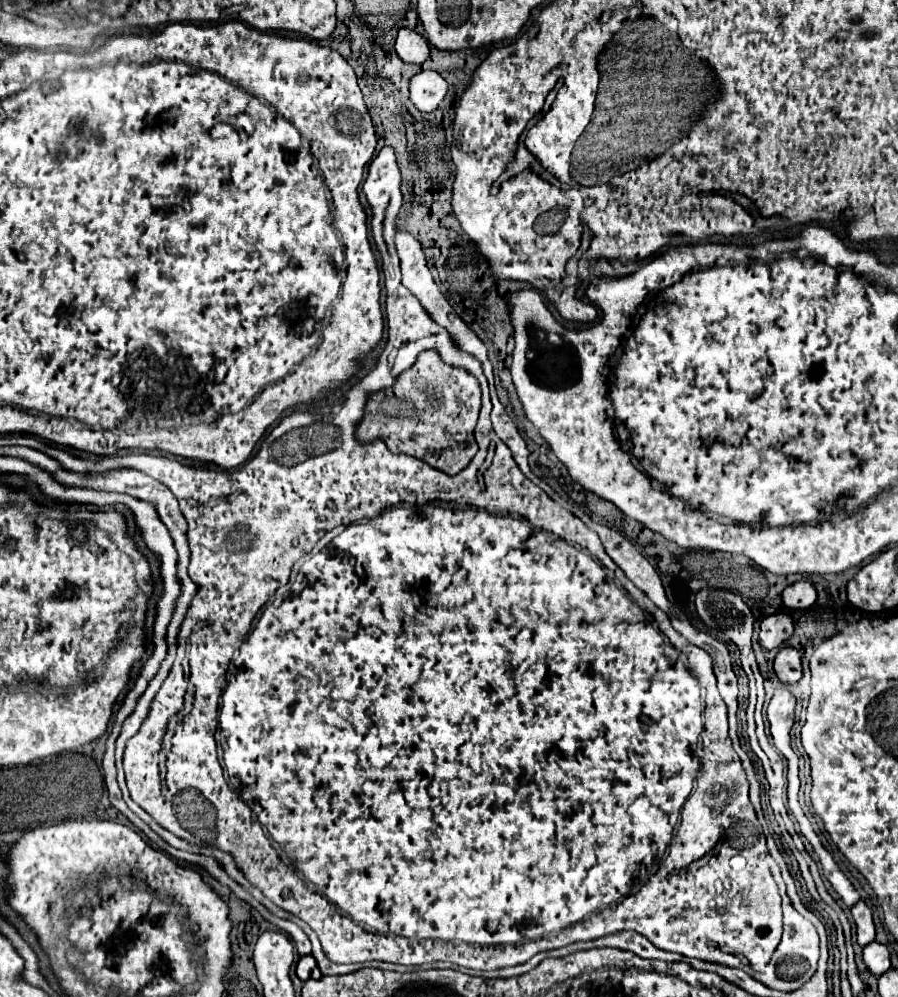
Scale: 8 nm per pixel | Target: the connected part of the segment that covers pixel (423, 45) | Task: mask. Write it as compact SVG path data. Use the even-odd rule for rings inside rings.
M399 29L397 41L395 41L395 51L401 61L415 63L415 65L423 65L431 55L431 47L429 47L427 39L411 29Z

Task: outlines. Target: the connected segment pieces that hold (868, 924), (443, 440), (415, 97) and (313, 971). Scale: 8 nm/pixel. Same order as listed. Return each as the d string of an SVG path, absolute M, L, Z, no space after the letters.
M859 901L853 909L851 909L855 927L857 927L857 943L861 947L869 945L875 939L875 925L873 925L873 917L871 917L871 909Z
M421 351L419 359L387 391L375 391L367 397L365 415L355 425L355 439L363 445L383 439L391 453L421 459L447 475L455 475L477 453L474 429L479 407L481 391L475 375L443 363L437 351Z
M421 71L411 79L409 97L419 111L431 113L443 101L443 97L447 95L447 89L449 89L447 81L437 71Z
M303 955L297 963L297 977L301 981L307 981L307 979L319 979L321 977L321 971L315 963L315 959L311 955Z

